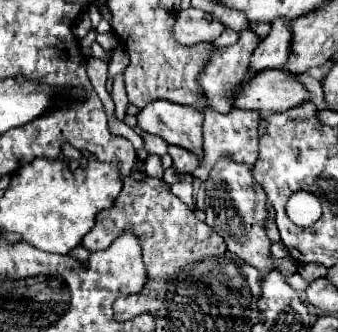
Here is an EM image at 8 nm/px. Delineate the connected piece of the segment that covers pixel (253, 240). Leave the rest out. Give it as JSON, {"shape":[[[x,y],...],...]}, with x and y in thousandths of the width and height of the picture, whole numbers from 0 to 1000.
{"shape":[[[651,476],[609,542],[609,675],[669,723],[680,759],[692,759],[716,789],[751,801],[769,819],[769,843],[787,837],[799,813],[822,813],[834,831],[882,819],[882,795],[864,777],[817,777],[799,759],[799,717],[787,711],[787,584],[763,584],[775,566],[746,530],[740,500]]]}

